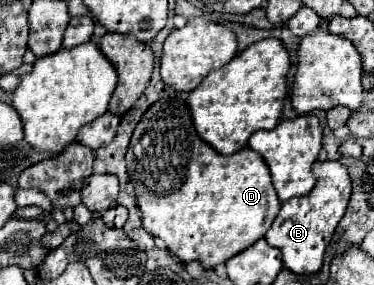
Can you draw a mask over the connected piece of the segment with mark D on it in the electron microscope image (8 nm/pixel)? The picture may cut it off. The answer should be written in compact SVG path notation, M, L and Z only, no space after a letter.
M171 96L155 102L139 120L127 154L127 174L135 186L135 198L141 210L143 228L165 242L165 246L181 260L199 260L205 268L215 268L227 262L237 252L249 248L255 240L263 238L279 212L279 198L271 184L271 174L259 152L241 148L231 156L223 156L199 138L189 104L183 96Z

